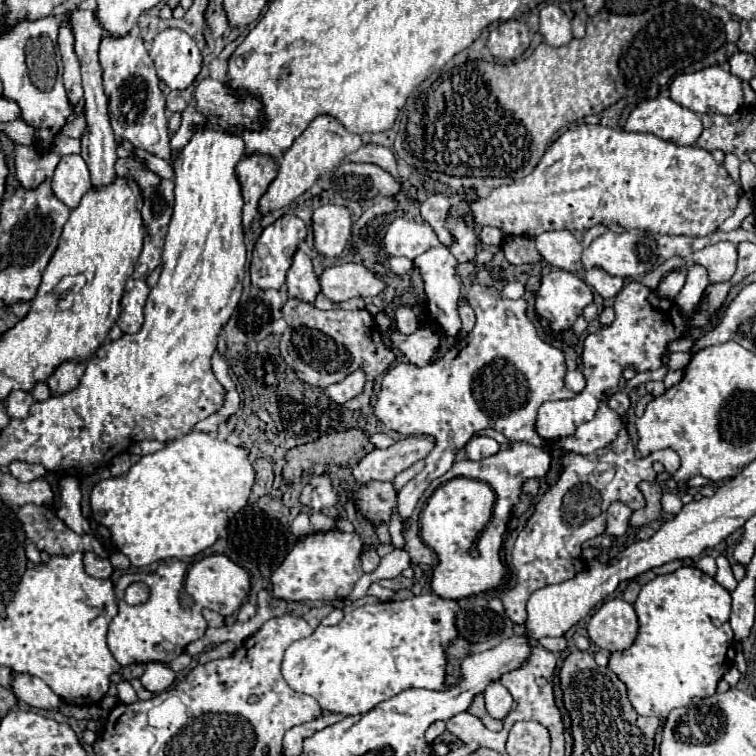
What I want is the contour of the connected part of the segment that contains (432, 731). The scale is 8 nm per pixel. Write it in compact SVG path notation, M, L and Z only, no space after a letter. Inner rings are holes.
M437 721L429 726L425 732L425 739L429 745L434 743L434 740L446 731L446 723L444 721Z

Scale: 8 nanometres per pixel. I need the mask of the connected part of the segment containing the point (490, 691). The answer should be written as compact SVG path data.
M492 682L486 688L484 698L486 698L486 710L488 710L488 714L492 718L502 720L510 712L510 708L512 708L512 696L500 682Z

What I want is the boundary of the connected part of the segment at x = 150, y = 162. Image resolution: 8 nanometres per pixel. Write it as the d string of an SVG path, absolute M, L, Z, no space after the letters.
M130 144L128 148L130 148L130 150L134 150L138 156L142 156L142 158L144 158L144 162L146 162L146 166L148 166L154 174L158 174L160 178L168 178L168 180L172 180L174 170L172 170L170 162L166 162L166 160L162 160L162 158L154 156L154 154L148 154L148 152L144 152L144 150L136 150L136 148L132 148L132 144Z

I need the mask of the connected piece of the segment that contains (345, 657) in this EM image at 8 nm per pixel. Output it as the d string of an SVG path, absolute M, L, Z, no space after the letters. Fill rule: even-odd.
M432 592L404 602L390 600L358 606L346 612L340 624L318 626L312 636L290 644L282 662L282 676L296 692L314 696L324 710L334 714L366 714L376 704L390 700L406 688L442 690L446 676L444 648L458 634L454 626L456 610L458 604L454 600L444 600Z

